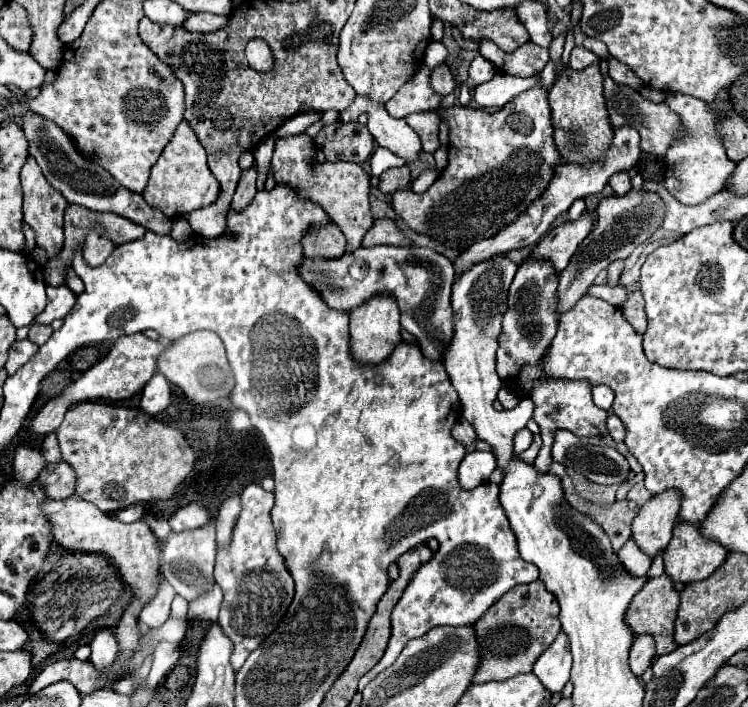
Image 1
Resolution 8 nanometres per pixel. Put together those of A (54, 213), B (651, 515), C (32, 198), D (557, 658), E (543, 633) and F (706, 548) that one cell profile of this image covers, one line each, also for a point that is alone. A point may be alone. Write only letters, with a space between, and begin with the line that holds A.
A C
B
D
E
F

